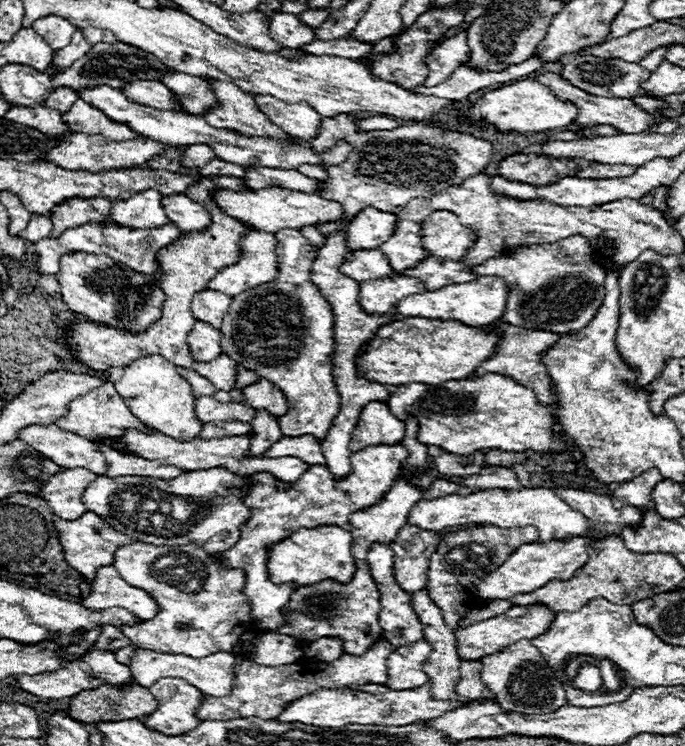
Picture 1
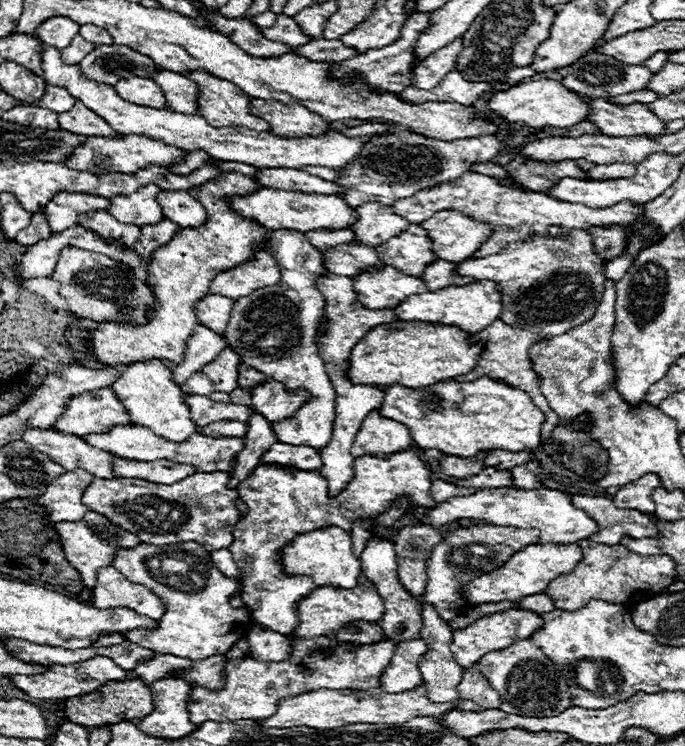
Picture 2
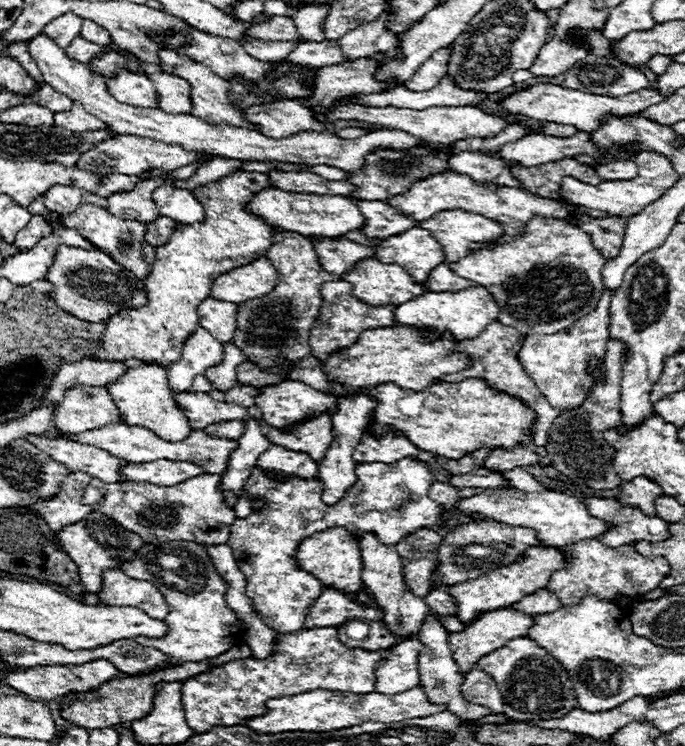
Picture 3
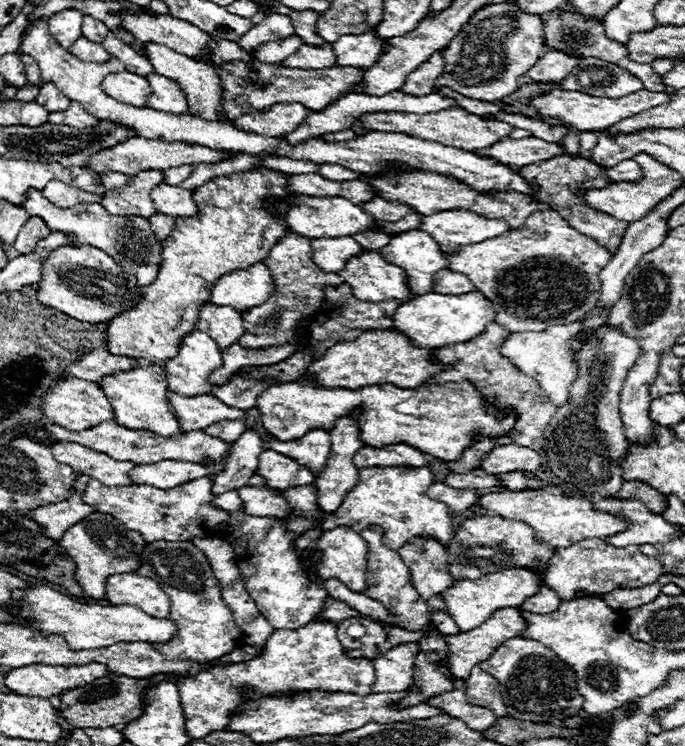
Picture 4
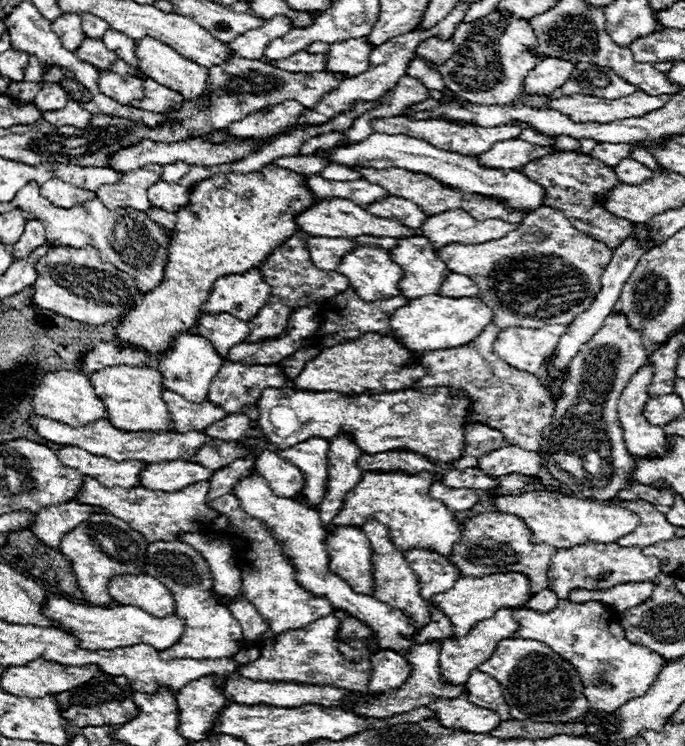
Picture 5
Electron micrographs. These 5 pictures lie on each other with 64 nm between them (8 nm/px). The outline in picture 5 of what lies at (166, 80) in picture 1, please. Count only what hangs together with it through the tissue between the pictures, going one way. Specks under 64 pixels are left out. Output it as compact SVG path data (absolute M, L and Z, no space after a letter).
M146 78L144 80L144 98L136 100L136 102L128 102L126 106L134 106L140 110L148 110L148 112L166 112L166 110L178 106L178 102L182 102L182 100L184 98L178 92L154 82L152 78Z

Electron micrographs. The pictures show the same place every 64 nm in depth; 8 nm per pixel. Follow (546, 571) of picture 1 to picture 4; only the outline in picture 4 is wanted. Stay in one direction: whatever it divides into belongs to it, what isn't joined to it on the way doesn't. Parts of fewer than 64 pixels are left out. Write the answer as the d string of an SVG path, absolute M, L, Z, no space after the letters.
M512 568L512 570L486 574L478 580L458 580L452 588L442 592L440 596L446 602L446 612L452 616L452 620L456 622L460 632L466 632L466 630L472 630L474 626L482 624L498 608L518 608L526 598L530 598L538 592L542 578L544 576L538 576L530 570Z

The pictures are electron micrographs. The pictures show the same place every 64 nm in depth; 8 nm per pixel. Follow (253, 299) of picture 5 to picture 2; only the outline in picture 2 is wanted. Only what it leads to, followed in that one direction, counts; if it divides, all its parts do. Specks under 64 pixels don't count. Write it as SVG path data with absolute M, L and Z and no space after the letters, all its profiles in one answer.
M268 244L264 250L254 254L254 260L248 260L236 268L230 268L216 276L210 282L210 292L220 294L232 300L252 294L254 290L274 286L280 282L280 270L274 258L268 254Z

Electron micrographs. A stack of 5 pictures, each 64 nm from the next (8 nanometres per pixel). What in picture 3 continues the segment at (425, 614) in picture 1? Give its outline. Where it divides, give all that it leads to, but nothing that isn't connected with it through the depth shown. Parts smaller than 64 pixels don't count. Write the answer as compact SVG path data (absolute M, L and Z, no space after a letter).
M430 614L430 618L426 618L426 626L422 626L422 630L418 632L418 640L424 644L424 650L420 654L420 662L418 662L418 670L420 670L420 686L424 686L424 692L428 696L428 702L432 704L444 704L446 710L450 710L454 716L466 720L466 722L476 722L482 716L492 714L486 706L478 706L472 702L466 702L462 696L462 674L458 672L456 662L452 660L452 652L448 648L448 632L442 628L442 624L438 622L438 618L434 614Z

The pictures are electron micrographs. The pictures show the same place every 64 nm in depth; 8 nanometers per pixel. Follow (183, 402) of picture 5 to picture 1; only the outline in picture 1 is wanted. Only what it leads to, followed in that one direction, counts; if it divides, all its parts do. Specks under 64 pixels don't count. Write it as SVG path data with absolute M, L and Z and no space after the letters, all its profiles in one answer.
M198 396L194 400L194 412L202 424L206 422L252 422L256 410L236 402L216 402L210 396Z

